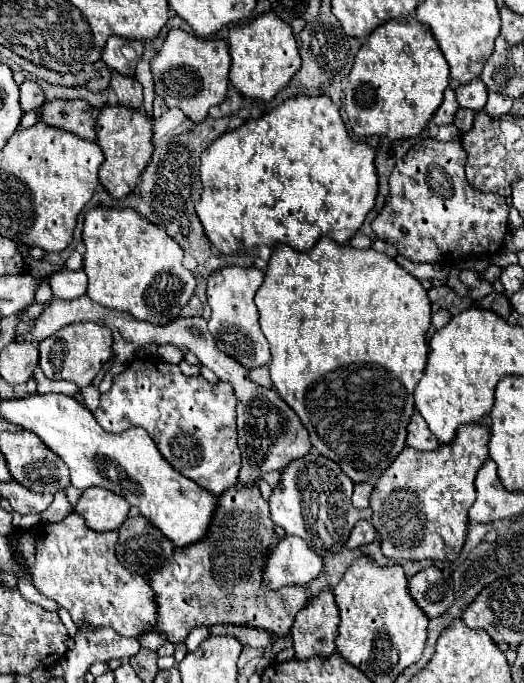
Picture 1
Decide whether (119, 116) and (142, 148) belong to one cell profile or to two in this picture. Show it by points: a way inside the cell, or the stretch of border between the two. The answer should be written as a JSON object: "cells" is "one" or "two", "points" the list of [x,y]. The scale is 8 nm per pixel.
{"cells":"one","points":[[130,141]]}

